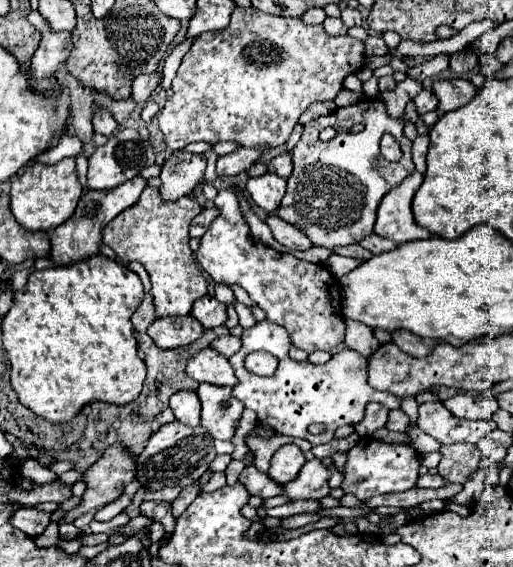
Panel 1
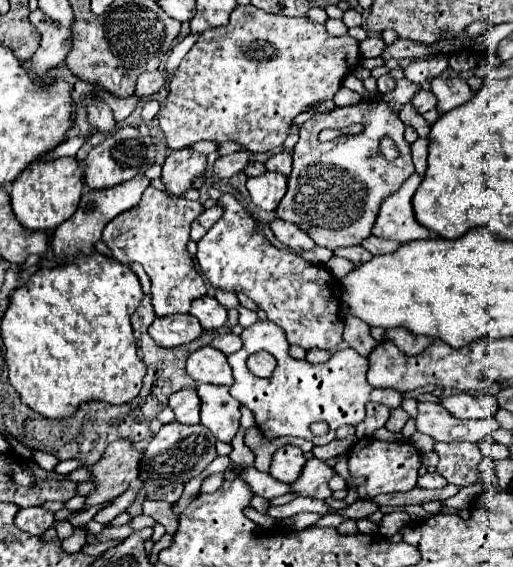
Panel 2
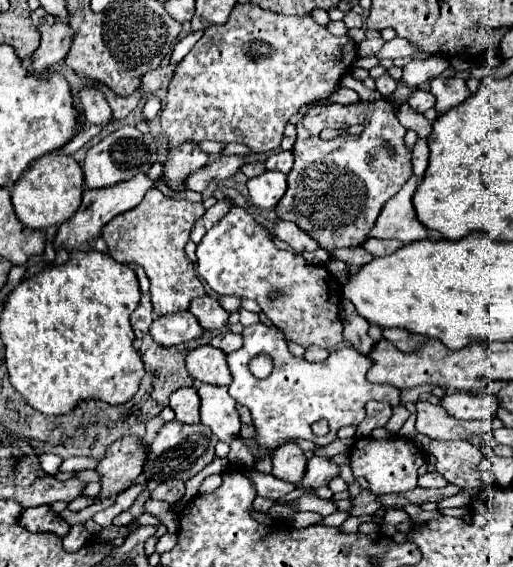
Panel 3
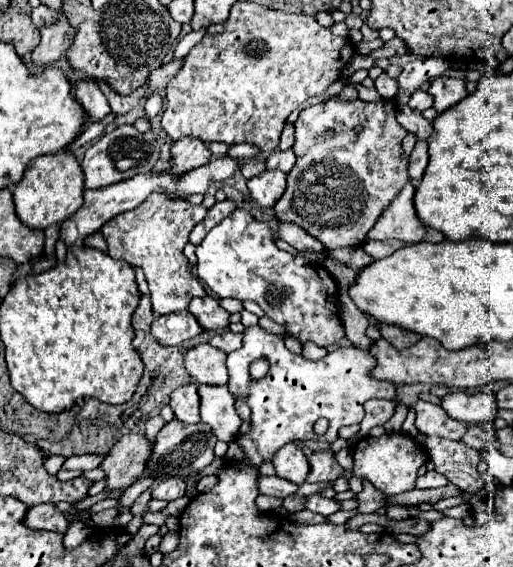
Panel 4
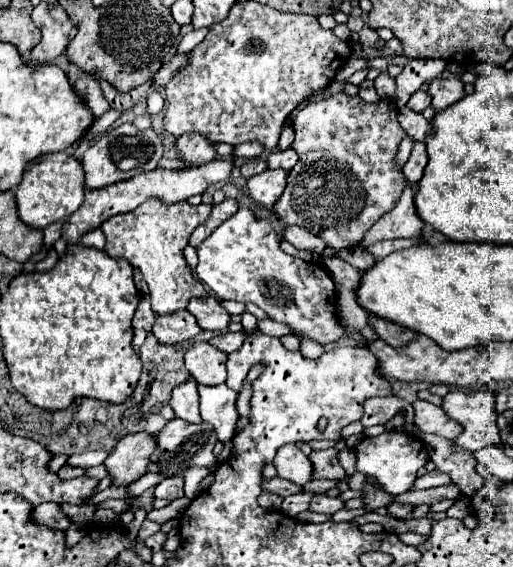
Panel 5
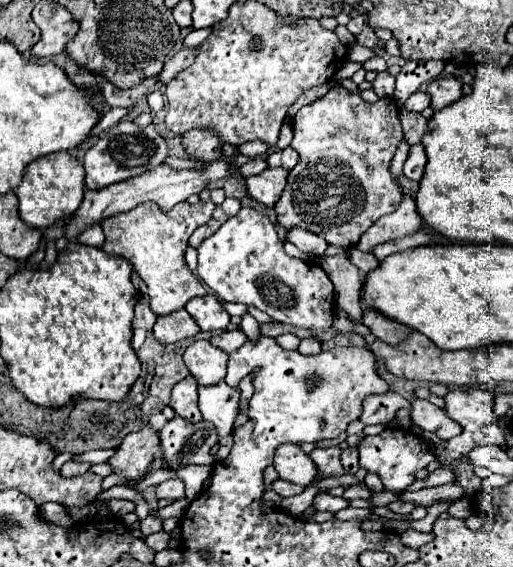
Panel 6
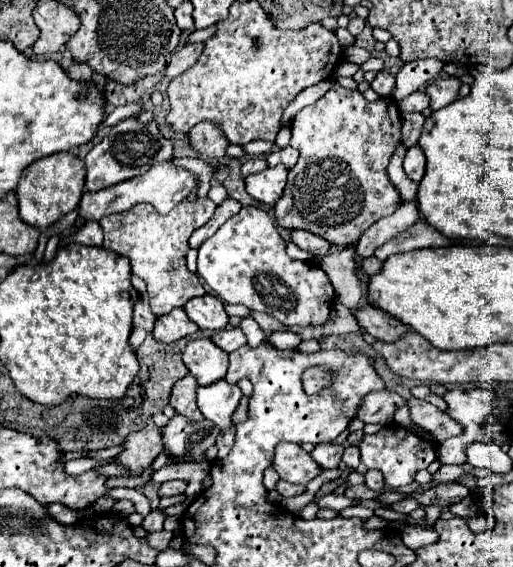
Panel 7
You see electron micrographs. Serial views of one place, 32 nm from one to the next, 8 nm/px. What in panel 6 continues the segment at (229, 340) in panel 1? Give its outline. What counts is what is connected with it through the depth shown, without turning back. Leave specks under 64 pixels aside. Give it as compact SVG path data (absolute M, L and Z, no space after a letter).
M224 330L224 332L218 332L218 334L214 334L212 338L210 338L210 342L214 344L214 346L218 346L220 350L224 350L224 352L234 352L234 350L238 350L244 342L246 342L246 334L242 332L242 330Z

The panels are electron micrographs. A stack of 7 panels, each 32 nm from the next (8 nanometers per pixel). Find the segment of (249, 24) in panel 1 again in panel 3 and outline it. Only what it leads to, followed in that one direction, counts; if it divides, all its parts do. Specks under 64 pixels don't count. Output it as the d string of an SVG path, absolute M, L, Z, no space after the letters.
M252 2L236 4L228 22L210 26L178 64L168 86L166 108L160 112L162 130L172 148L184 140L216 140L240 142L250 146L254 152L270 152L280 146L282 132L290 116L312 102L328 100L354 60L356 44L352 38L330 34L328 28L316 24L310 14L286 16L264 10Z

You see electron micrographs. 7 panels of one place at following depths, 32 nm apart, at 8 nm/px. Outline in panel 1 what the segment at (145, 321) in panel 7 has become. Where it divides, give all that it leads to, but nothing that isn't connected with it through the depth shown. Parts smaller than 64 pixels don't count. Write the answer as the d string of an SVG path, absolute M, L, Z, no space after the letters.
M146 294L142 304L138 306L138 310L132 314L132 324L136 332L146 332L146 328L156 320L154 316L154 304L152 304L152 296Z

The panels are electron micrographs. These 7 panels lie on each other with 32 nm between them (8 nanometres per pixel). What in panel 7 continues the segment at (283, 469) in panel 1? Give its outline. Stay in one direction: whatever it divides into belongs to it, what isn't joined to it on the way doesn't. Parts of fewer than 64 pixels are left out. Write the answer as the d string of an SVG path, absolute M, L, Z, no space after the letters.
M282 442L280 446L276 446L274 470L280 474L282 480L292 484L308 484L322 472L312 456L292 442Z

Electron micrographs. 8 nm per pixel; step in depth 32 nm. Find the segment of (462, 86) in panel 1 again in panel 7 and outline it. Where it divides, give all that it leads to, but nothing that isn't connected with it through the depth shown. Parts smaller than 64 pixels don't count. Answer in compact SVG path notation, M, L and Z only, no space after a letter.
M438 78L428 84L426 94L430 96L430 108L440 110L458 98L460 80L458 78Z

